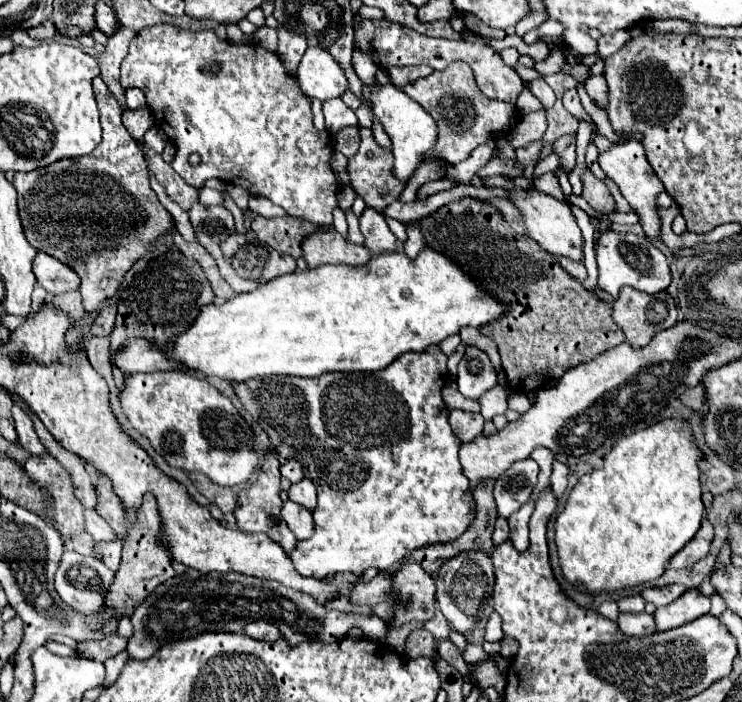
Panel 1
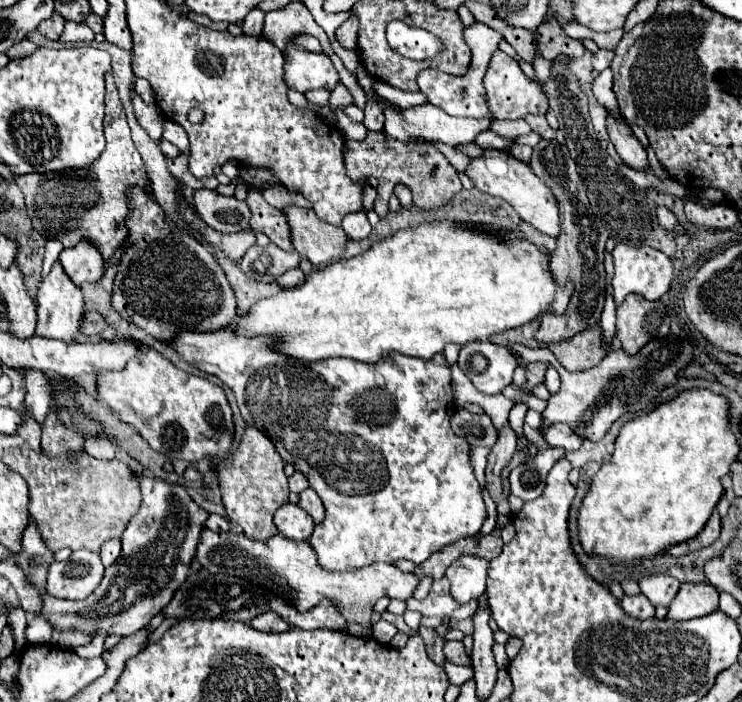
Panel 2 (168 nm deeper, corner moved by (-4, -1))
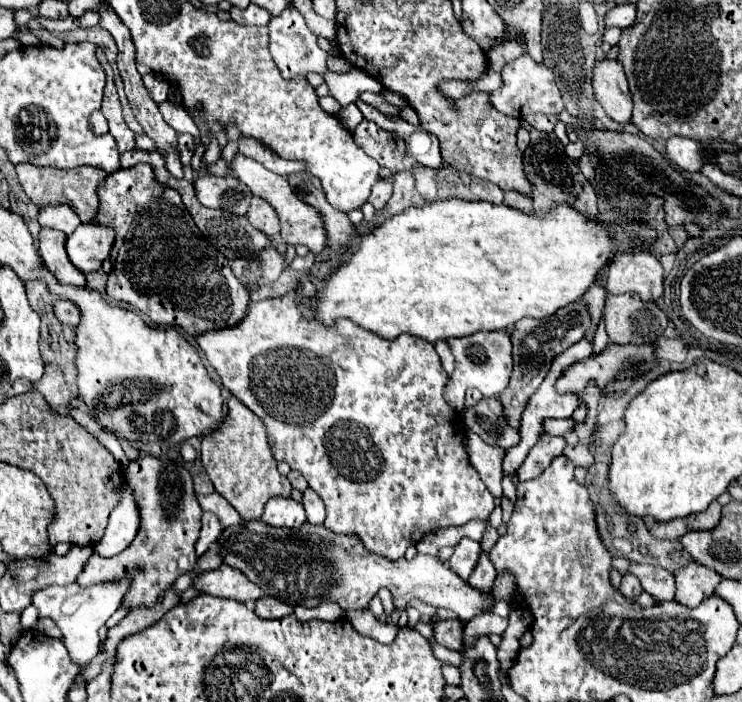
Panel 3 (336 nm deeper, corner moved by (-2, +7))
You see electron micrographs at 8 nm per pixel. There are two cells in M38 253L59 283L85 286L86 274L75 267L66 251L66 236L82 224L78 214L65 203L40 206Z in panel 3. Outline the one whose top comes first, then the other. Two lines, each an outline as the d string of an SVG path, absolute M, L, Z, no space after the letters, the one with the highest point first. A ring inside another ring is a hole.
M65 203L40 206L38 223L40 227L63 231L65 236L71 235L82 224L79 215Z
M40 227L38 253L47 269L55 275L59 283L85 286L86 274L75 267L66 251L66 236L63 231Z

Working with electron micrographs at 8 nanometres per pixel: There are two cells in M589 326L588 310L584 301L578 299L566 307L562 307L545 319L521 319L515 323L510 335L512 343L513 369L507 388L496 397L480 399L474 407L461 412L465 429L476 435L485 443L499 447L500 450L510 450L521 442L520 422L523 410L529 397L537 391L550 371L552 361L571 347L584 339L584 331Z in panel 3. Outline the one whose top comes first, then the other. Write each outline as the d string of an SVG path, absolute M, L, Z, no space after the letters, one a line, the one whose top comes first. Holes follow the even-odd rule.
M582 299L562 307L551 317L535 320L526 318L515 323L510 335L514 365L507 388L498 396L503 404L504 415L510 425L515 428L520 426L521 415L526 408L529 397L537 391L537 388L546 379L553 359L574 343L584 339L584 331L587 330L588 326L588 310L585 309Z
M496 397L480 399L474 407L461 412L465 429L476 435L485 443L510 450L521 442L520 428L507 422L501 400Z

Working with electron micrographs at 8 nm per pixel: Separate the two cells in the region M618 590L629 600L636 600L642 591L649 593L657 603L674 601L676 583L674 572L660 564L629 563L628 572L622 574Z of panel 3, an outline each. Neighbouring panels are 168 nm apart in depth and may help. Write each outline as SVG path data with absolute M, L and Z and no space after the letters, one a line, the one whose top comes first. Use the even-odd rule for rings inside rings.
M629 563L628 573L635 575L643 591L649 593L657 603L674 601L676 583L674 572L660 564Z
M631 573L622 574L622 579L618 590L629 600L636 600L638 595L643 591L640 587L639 581L636 580L635 575Z

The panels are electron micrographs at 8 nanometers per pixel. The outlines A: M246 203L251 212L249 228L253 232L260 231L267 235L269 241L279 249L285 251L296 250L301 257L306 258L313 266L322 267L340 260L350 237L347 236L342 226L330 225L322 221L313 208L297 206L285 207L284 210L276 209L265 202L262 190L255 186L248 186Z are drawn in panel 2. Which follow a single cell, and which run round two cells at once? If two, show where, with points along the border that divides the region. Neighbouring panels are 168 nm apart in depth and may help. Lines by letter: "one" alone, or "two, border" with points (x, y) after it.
A: two, border (284, 210), (283, 212), (290, 229), (290, 241), (294, 249)

